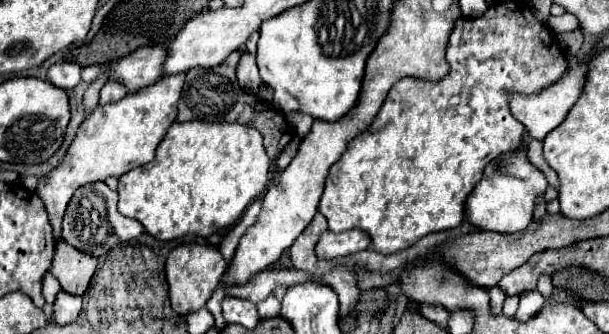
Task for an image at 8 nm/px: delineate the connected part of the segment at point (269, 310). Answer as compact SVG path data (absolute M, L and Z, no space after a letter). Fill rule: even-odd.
M271 294L271 296L267 296L263 302L257 304L257 310L259 310L259 316L261 316L261 318L273 318L273 316L279 316L281 302Z

